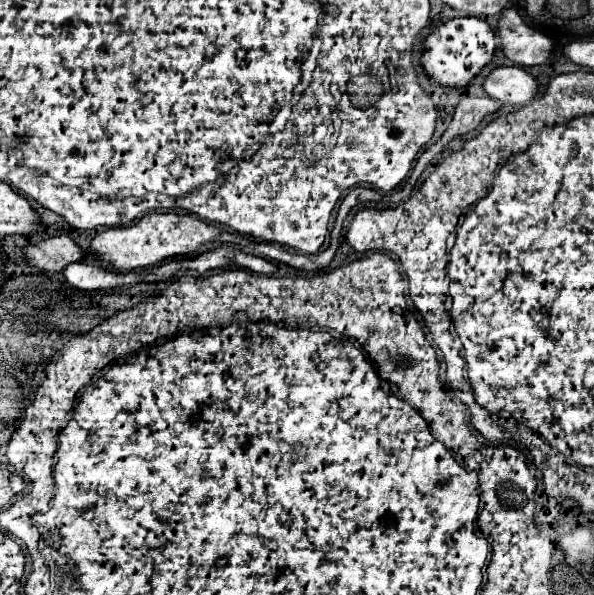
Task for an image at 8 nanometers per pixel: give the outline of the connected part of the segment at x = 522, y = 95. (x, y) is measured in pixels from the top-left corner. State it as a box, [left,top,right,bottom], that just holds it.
[483,65,539,105]

